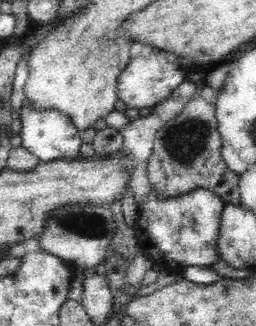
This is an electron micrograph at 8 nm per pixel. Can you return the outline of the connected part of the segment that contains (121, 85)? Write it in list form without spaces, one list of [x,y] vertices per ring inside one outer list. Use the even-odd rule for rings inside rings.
[[[150,47],[142,49],[140,57],[134,57],[118,76],[117,96],[128,108],[142,109],[142,107],[154,107],[164,101],[184,80],[184,71],[180,69],[180,63],[172,63],[168,59],[170,55],[166,51],[156,51]]]

